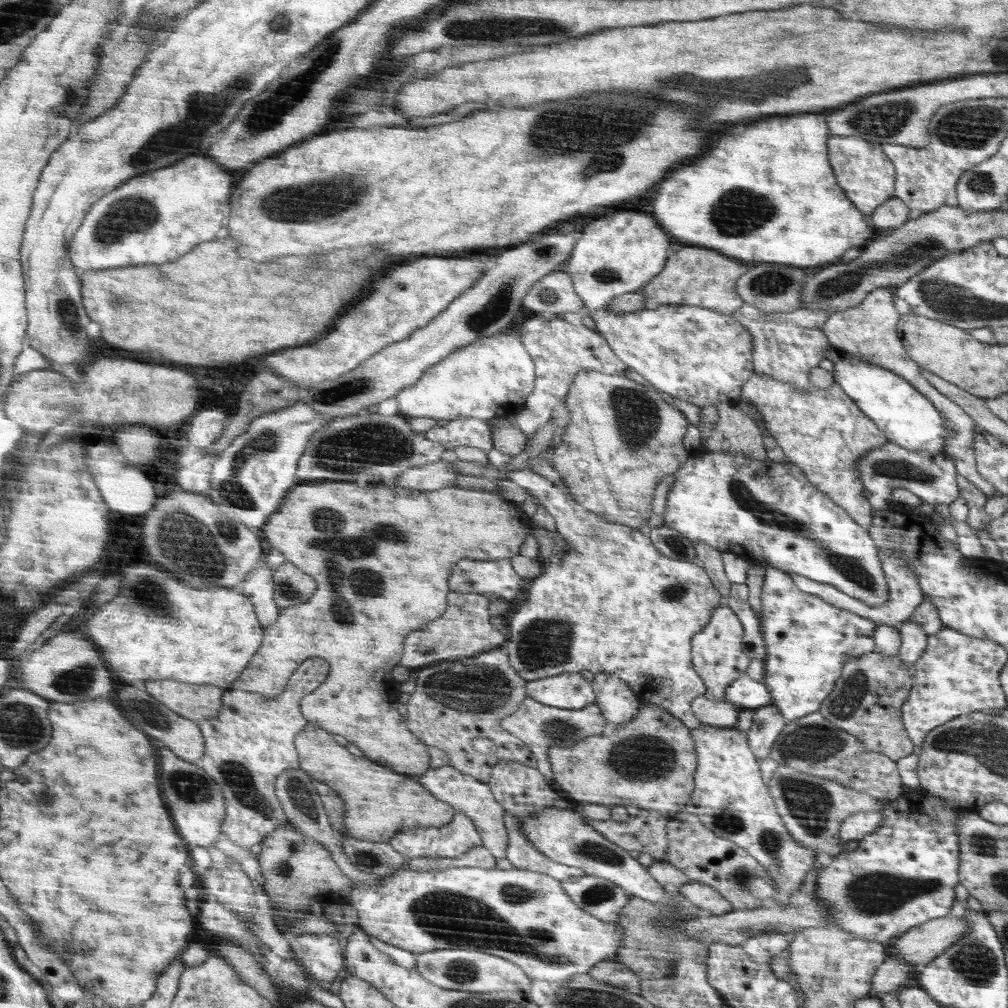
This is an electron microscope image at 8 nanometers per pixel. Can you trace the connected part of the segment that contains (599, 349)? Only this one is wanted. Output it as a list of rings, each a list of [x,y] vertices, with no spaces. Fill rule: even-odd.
[[[536,316],[523,322],[520,330],[522,340],[526,342],[526,348],[530,348],[530,356],[536,360],[536,386],[523,411],[516,415],[509,415],[509,420],[512,425],[517,424],[518,431],[522,432],[526,438],[549,423],[555,406],[565,405],[566,396],[570,392],[569,388],[578,372],[592,370],[607,375],[622,375],[652,387],[652,384],[646,382],[641,374],[629,368],[629,365],[617,356],[600,332],[584,324],[568,323],[557,316]]]

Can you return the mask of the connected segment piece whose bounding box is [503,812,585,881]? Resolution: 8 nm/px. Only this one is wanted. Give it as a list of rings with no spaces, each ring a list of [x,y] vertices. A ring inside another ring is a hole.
[[[504,812],[503,820],[506,831],[508,831],[506,858],[508,858],[508,862],[512,864],[513,868],[538,872],[554,877],[558,881],[565,880],[568,877],[585,876],[580,868],[552,862],[542,852],[538,852],[534,844],[526,842],[526,838],[522,834],[522,828],[520,828],[520,817],[510,814],[510,812]]]

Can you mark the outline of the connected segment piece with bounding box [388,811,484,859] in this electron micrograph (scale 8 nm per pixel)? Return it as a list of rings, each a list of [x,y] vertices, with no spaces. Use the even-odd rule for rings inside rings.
[[[455,811],[453,819],[442,827],[414,827],[404,828],[394,835],[394,838],[388,842],[394,847],[402,856],[417,859],[422,857],[438,858],[456,858],[462,856],[472,850],[483,846],[481,840],[481,833],[477,831],[477,825],[470,820],[469,816],[460,811]]]

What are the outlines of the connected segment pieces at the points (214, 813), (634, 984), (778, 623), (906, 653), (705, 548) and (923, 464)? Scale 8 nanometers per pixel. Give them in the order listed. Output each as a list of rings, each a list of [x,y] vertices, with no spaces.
[[[162,748],[162,790],[166,792],[166,802],[170,804],[170,810],[174,812],[174,820],[182,832],[182,836],[192,846],[215,846],[217,840],[222,837],[224,830],[222,825],[228,817],[228,804],[224,788],[216,782],[216,779],[200,764],[190,762],[170,748]]]
[[[615,958],[597,962],[587,973],[590,977],[614,987],[641,994],[641,979],[630,968],[617,962]]]
[[[765,567],[764,584],[761,590],[762,612],[760,614],[763,639],[766,647],[764,678],[762,682],[770,691],[770,704],[778,707],[787,721],[802,719],[819,711],[821,704],[832,694],[835,682],[841,676],[842,666],[850,658],[876,651],[877,624],[857,613],[838,608],[821,597],[802,592],[789,573],[778,568]]]
[[[906,620],[899,628],[901,634],[901,647],[899,648],[898,658],[902,660],[902,666],[912,674],[915,673],[914,664],[926,651],[928,635],[914,620]]]
[[[694,543],[694,548],[698,563],[709,574],[710,582],[714,584],[714,588],[721,593],[722,598],[726,601],[733,584],[724,572],[722,553],[712,546],[701,543]]]
[[[891,441],[882,448],[870,450],[857,465],[860,479],[864,481],[864,490],[870,492],[866,497],[871,504],[871,509],[884,509],[888,506],[892,492],[897,488],[905,488],[917,493],[926,503],[950,504],[954,503],[961,494],[957,482],[956,462],[947,454],[931,454],[924,450],[914,450],[894,444]]]

